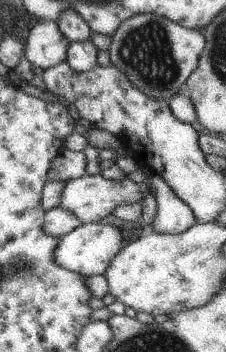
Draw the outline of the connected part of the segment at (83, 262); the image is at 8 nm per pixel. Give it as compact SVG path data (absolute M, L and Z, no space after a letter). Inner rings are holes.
M105 219L81 224L59 238L54 252L54 262L82 276L104 275L110 261L126 241L125 227L115 220Z

